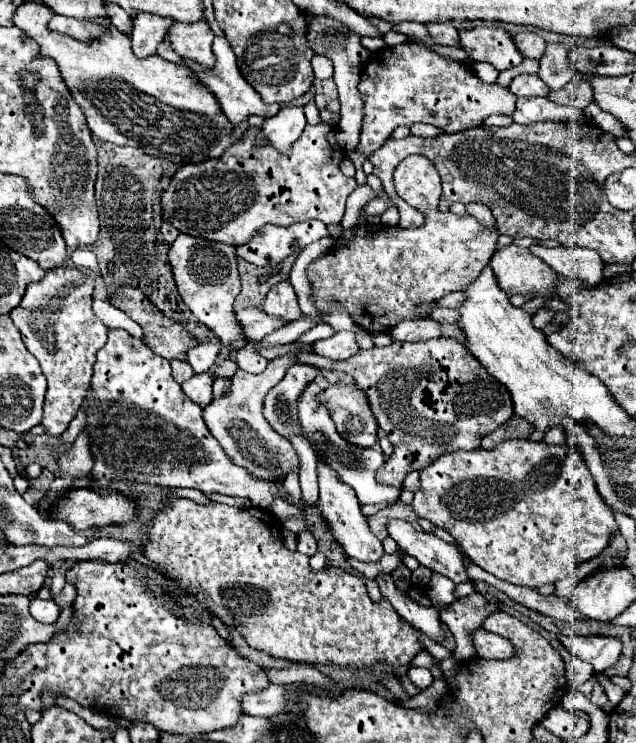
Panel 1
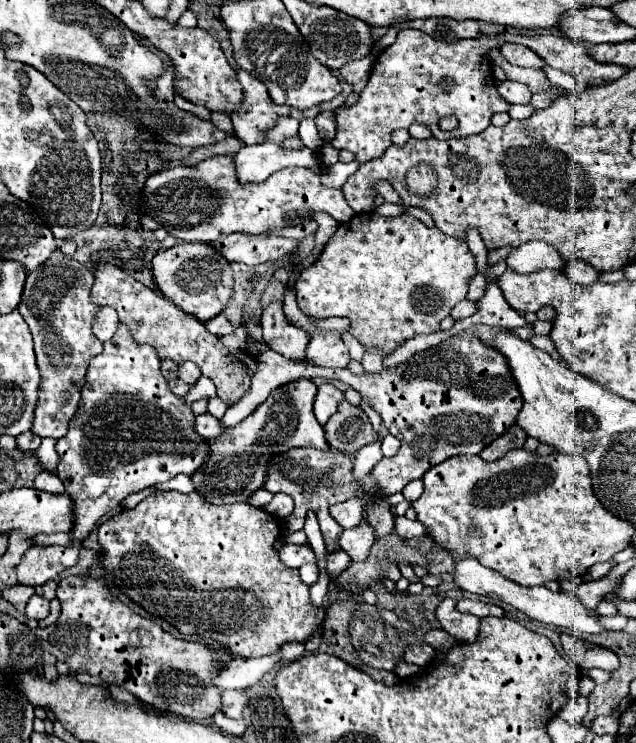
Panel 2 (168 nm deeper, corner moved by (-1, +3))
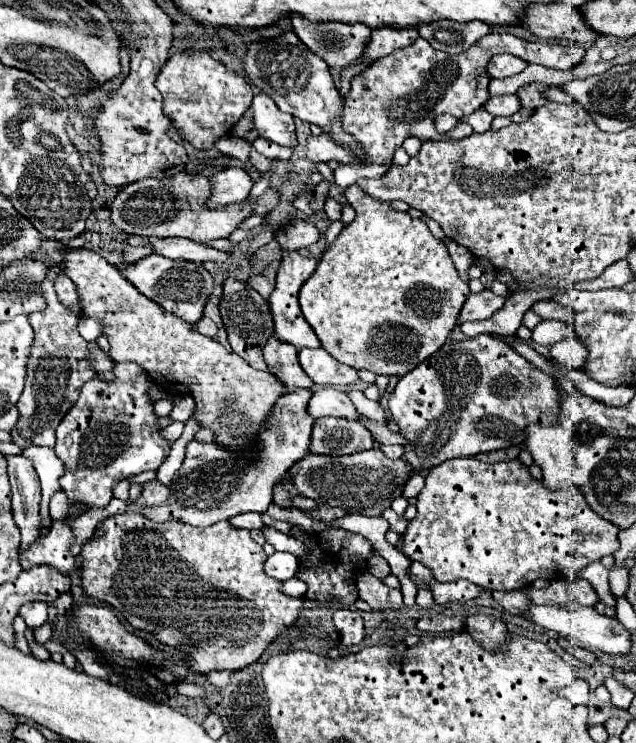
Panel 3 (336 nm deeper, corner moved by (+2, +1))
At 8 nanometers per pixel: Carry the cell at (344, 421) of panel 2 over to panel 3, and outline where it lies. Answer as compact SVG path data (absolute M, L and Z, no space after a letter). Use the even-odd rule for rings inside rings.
M320 418L312 430L312 452L342 456L374 448L374 438L364 424L348 418Z

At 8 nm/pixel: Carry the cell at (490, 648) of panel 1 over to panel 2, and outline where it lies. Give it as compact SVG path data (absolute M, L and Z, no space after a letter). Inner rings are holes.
M447 598L437 606L435 616L441 628L445 628L445 632L449 632L457 640L475 640L475 636L479 636L479 618L461 614L456 604L457 601Z

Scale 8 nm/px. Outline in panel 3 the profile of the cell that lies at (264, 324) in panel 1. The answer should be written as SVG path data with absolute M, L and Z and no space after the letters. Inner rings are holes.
M202 318L200 322L196 322L196 324L194 324L194 328L196 328L200 334L210 336L210 338L214 338L214 336L216 336L216 332L218 332L216 324L214 324L210 318Z

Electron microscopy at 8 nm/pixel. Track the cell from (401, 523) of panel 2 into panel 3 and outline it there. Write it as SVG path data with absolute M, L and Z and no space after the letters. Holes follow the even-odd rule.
M388 508L384 514L382 514L386 520L388 520L388 524L390 524L390 528L394 530L394 532L398 532L398 534L404 534L406 532L406 526L408 526L408 520L404 518L404 516L400 516L400 514L396 514L392 508Z

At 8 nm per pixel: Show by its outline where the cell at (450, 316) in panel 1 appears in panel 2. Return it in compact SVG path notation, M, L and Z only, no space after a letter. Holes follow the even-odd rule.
M463 300L463 302L459 302L459 304L453 308L451 316L453 316L455 320L459 320L459 318L467 318L467 316L471 316L471 314L475 314L475 312L477 312L477 304L475 304L475 302L469 302L469 300Z

